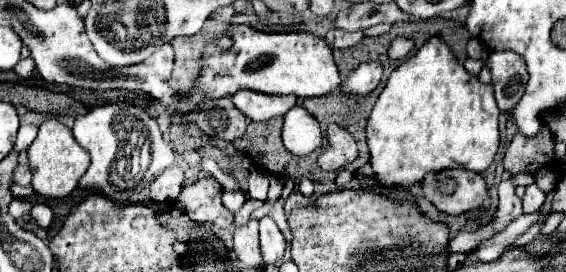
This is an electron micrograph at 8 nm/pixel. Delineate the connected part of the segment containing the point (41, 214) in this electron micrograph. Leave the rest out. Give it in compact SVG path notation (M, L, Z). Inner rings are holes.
M35 203L29 215L31 215L31 217L37 221L37 225L43 227L43 229L47 229L47 227L51 225L51 219L53 219L53 211L51 211L47 205L43 205L43 203Z

